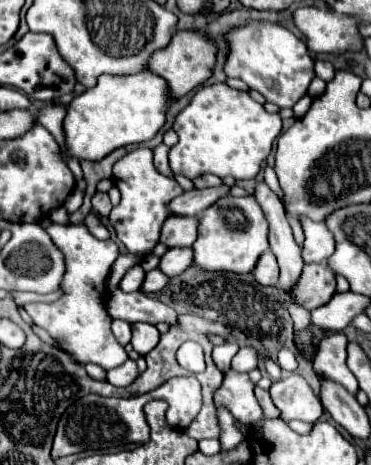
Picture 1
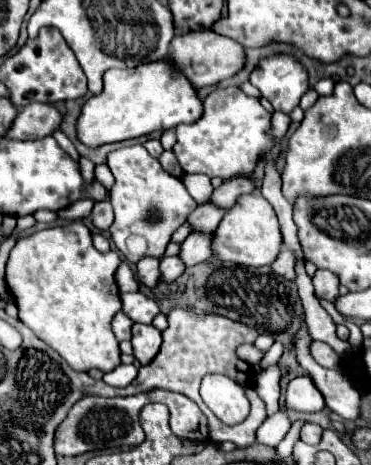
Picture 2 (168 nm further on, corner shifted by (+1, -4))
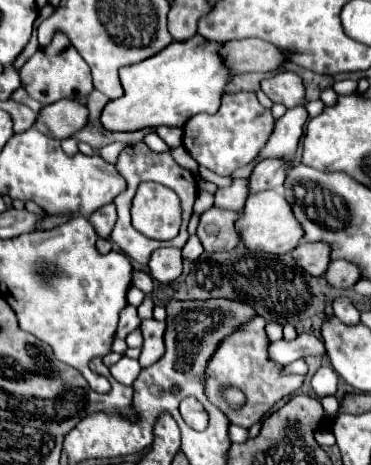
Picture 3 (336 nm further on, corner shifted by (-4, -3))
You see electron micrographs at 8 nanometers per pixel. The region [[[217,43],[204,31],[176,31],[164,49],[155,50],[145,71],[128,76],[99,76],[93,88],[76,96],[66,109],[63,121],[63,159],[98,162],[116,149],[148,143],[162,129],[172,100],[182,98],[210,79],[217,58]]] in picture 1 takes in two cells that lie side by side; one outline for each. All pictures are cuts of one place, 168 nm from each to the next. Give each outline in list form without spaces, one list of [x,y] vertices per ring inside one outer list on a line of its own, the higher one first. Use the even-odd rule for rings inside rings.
[[[198,29],[176,31],[164,49],[158,49],[152,53],[147,61],[145,71],[164,78],[168,97],[171,100],[178,100],[194,88],[207,83],[217,58],[217,49],[215,40],[208,38],[204,31]]]
[[[148,71],[128,76],[99,76],[93,88],[76,96],[67,106],[62,158],[98,162],[122,146],[148,143],[164,126],[171,101],[164,78]]]

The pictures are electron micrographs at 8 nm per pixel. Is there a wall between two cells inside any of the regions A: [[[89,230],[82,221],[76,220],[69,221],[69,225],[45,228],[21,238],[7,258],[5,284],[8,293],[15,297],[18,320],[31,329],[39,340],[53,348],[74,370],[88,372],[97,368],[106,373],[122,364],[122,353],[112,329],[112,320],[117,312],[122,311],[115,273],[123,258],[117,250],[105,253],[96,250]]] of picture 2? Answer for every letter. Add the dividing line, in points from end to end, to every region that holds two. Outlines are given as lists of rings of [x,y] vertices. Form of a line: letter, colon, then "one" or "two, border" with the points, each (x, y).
A: one

